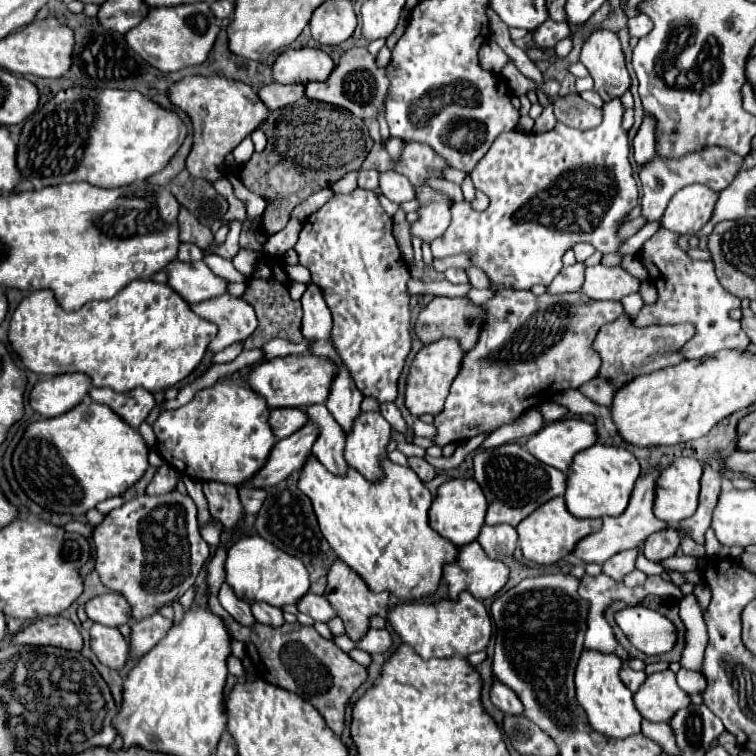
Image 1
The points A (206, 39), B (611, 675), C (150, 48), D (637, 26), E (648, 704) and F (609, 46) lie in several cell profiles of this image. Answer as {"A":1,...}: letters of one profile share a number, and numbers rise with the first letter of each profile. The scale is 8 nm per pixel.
{"A":1,"B":2,"C":1,"D":3,"E":4,"F":5}

